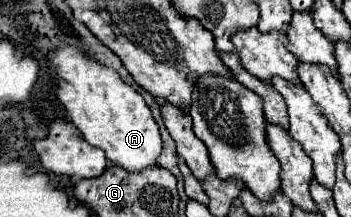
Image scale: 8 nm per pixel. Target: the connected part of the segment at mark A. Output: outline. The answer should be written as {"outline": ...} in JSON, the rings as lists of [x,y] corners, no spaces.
{"outline":[[[64,46],[48,56],[50,70],[54,74],[54,90],[58,100],[68,110],[72,122],[82,136],[96,148],[106,152],[106,158],[128,172],[146,170],[146,166],[158,166],[156,160],[162,154],[162,138],[158,124],[148,110],[144,98],[122,78],[102,64],[86,58],[80,50]]]}

